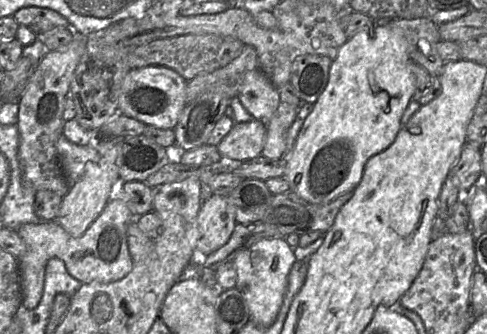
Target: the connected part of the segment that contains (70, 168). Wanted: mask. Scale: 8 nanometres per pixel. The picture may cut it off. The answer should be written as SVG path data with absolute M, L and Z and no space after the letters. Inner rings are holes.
M61 134L56 143L57 157L64 177L69 185L77 182L89 162L97 162L99 154L94 140L85 146L69 141Z

